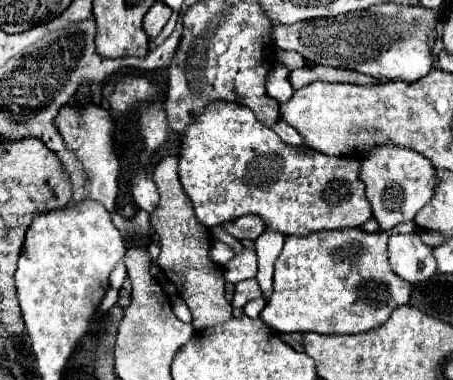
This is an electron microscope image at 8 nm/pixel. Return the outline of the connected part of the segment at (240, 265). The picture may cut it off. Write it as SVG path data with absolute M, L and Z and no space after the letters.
M248 247L244 249L240 255L234 255L230 263L226 263L224 267L224 279L226 283L240 283L244 279L256 277L256 257L254 257L254 249Z

